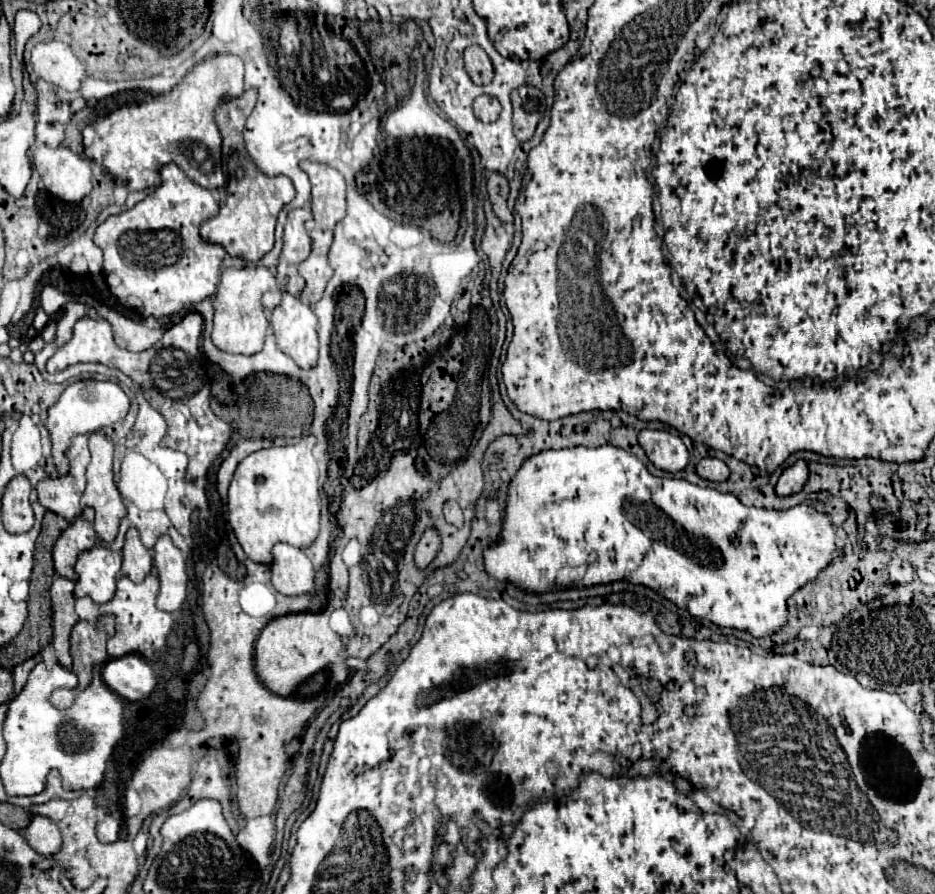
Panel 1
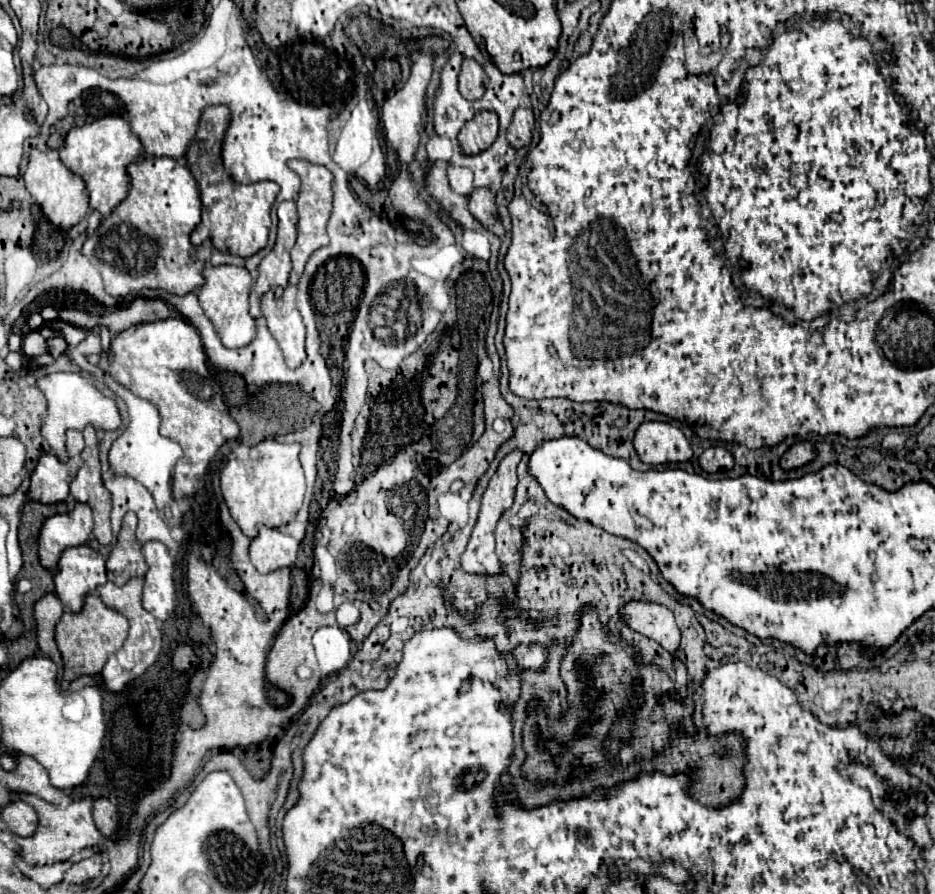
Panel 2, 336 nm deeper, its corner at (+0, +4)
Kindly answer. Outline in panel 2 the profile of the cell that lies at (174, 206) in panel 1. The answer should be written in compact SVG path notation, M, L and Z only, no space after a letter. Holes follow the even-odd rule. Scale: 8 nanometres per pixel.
M145 158L127 168L129 192L127 198L99 224L99 228L83 244L83 254L101 272L105 290L111 296L127 296L131 290L163 288L171 294L183 296L203 286L203 266L211 258L211 246L193 246L189 242L191 230L201 220L201 200L195 178L189 168L175 158Z

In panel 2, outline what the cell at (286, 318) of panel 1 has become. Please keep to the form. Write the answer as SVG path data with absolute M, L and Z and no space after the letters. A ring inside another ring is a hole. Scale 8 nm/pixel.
M265 294L261 298L261 312L267 318L269 332L279 342L289 368L299 368L305 360L305 324L297 308L289 308L283 300Z

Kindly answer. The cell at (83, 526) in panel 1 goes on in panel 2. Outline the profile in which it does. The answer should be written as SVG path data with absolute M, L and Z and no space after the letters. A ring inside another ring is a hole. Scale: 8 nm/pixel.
M77 504L71 512L55 514L45 520L39 534L39 560L51 574L57 572L59 556L69 546L81 546L87 542L93 530L91 508Z

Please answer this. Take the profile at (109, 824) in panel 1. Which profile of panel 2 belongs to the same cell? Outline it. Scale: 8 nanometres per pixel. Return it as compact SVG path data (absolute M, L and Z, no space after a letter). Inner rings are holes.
M97 798L93 802L93 820L103 836L111 836L119 824L117 808L107 798Z

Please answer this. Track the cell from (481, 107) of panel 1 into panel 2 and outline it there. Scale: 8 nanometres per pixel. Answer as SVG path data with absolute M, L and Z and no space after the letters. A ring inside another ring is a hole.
M479 112L459 132L459 144L463 154L479 154L487 150L497 136L499 118L495 112Z

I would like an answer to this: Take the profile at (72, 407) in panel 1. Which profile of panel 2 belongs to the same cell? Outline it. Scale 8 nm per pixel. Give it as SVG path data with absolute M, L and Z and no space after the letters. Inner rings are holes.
M57 372L49 374L41 380L37 380L37 388L43 390L47 398L47 414L45 422L41 426L43 438L49 442L51 450L61 462L67 462L67 452L65 452L65 432L69 428L73 430L83 430L87 424L93 424L95 430L115 430L121 426L121 416L115 406L115 402L107 396L103 396L87 378L81 374L73 372Z

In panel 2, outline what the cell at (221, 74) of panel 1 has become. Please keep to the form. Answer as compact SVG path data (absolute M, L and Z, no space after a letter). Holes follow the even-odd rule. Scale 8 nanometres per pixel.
M105 116L87 122L85 126L73 126L67 132L65 144L59 148L59 158L67 170L75 172L85 184L89 194L89 206L97 210L103 218L109 216L115 206L127 196L129 176L127 166L135 162L141 154L141 142L131 132L131 126L125 118Z

